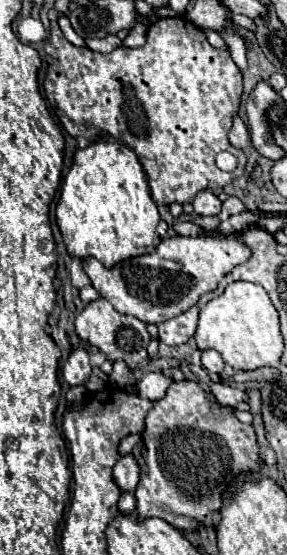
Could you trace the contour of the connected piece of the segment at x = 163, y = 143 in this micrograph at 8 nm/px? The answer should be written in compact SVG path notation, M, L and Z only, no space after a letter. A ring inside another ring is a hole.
M166 17L150 25L146 43L138 49L118 47L112 53L96 53L88 47L74 47L58 27L58 21L50 23L50 37L44 45L52 63L48 65L44 79L44 93L48 103L56 109L56 115L64 129L74 137L84 137L94 143L104 135L130 147L138 157L152 159L158 165L158 177L148 181L150 195L156 205L184 205L192 203L198 191L222 189L244 173L246 155L232 147L228 141L228 129L232 117L238 113L238 99L242 93L242 73L230 57L230 51L216 49L208 43L202 29L184 17ZM220 151L230 151L238 159L238 167L230 173L216 167L214 157Z

